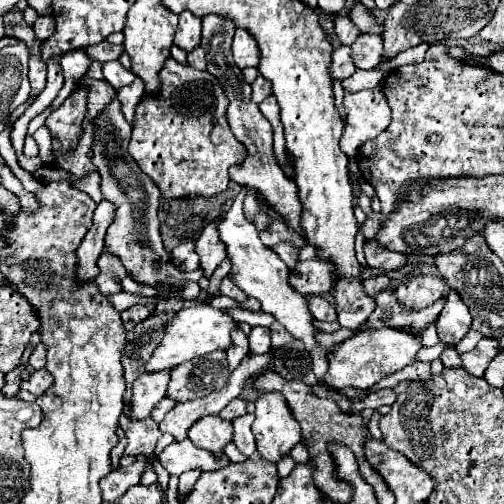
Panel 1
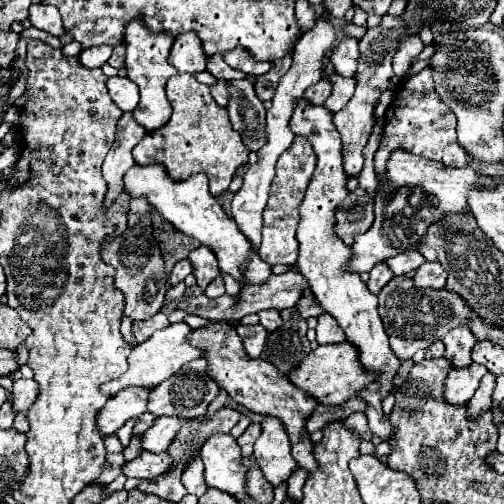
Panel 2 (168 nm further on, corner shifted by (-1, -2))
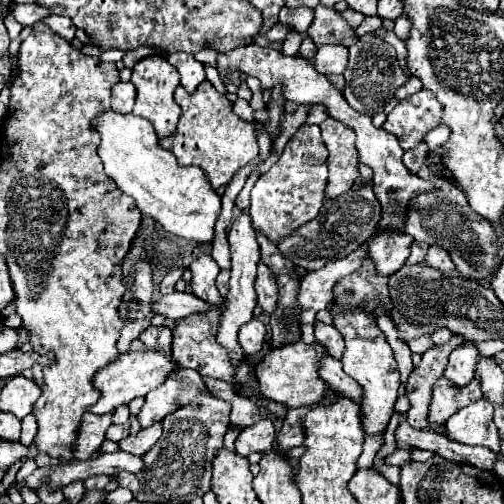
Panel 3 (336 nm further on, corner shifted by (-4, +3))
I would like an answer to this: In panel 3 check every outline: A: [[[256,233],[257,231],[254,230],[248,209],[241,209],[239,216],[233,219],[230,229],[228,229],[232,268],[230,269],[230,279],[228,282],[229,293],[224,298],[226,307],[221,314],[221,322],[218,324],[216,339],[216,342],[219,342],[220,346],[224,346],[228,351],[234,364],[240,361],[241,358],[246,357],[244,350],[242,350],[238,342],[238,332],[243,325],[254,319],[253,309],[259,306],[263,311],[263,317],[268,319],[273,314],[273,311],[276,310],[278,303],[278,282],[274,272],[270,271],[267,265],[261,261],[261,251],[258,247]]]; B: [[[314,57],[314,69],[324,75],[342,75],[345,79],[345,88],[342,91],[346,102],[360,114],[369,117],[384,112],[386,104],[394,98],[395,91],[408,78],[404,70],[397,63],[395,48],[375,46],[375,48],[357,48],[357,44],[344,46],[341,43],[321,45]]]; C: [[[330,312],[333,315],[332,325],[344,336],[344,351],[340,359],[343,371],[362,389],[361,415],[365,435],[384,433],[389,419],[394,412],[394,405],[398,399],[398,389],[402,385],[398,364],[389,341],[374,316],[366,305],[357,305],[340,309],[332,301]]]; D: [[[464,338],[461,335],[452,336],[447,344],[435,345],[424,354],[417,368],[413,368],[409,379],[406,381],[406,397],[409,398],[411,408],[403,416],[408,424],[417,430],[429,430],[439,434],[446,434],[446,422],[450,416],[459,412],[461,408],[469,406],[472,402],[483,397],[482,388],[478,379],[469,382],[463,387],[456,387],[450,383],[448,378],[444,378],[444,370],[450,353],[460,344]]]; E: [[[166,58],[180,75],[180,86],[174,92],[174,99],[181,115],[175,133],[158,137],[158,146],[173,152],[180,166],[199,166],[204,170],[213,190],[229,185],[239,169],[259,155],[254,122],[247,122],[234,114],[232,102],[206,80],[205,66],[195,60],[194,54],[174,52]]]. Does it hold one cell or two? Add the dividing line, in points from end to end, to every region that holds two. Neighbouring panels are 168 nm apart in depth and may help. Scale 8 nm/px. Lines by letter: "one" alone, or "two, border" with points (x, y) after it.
A: two, border (260, 260), (254, 279), (256, 305)
B: two, border (348, 46), (348, 61), (344, 72), (341, 74)
C: one
D: two, border (443, 377), (432, 386), (432, 395), (428, 404), (428, 419), (438, 424), (445, 423)
E: two, border (205, 80), (191, 93), (180, 85)

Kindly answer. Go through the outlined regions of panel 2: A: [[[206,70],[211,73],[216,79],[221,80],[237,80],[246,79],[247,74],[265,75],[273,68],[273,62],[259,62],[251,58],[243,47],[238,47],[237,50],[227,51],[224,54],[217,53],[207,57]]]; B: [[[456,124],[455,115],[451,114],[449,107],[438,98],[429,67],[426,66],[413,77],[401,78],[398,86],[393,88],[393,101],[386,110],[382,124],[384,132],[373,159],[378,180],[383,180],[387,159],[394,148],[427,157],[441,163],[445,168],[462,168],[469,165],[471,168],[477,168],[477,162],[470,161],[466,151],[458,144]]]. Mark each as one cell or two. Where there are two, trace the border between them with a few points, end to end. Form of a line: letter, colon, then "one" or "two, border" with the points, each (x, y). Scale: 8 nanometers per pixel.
A: two, border (223, 54), (222, 59), (227, 64), (246, 74)
B: one

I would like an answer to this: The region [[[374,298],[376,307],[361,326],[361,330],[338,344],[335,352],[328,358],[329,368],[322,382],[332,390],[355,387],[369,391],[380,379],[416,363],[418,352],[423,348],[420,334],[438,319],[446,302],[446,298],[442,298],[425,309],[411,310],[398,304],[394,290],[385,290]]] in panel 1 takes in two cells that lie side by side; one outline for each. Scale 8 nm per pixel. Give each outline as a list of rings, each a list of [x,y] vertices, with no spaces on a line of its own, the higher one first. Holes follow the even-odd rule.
[[[385,290],[374,298],[376,307],[361,326],[362,330],[394,327],[415,330],[418,334],[421,334],[430,323],[434,323],[438,319],[446,302],[446,298],[442,298],[430,307],[425,307],[425,309],[411,310],[402,308],[398,304],[396,297],[394,297],[394,290]]]
[[[382,327],[374,330],[359,330],[354,336],[342,341],[328,358],[328,371],[322,382],[332,390],[349,387],[369,391],[372,385],[388,375],[401,371],[418,361],[418,352],[423,348],[421,335],[415,330]]]

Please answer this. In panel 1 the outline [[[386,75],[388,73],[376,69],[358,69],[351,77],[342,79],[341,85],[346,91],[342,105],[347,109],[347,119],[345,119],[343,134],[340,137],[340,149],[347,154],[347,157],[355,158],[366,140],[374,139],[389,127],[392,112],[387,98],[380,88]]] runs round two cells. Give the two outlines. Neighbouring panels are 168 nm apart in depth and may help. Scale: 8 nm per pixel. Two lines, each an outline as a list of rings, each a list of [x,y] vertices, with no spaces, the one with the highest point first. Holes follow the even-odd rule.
[[[358,69],[351,77],[342,79],[341,85],[343,85],[343,90],[346,92],[362,91],[367,88],[380,87],[382,81],[385,80],[386,75],[388,75],[388,73],[383,73],[376,69]]]
[[[380,87],[345,92],[343,107],[347,109],[340,149],[355,158],[366,140],[374,139],[389,127],[392,112]]]

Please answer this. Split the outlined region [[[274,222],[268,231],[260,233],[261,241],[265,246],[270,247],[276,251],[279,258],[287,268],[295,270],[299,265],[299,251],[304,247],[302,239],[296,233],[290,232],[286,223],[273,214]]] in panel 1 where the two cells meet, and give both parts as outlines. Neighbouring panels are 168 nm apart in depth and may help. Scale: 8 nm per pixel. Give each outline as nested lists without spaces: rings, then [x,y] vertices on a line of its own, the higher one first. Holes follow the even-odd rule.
[[[273,214],[273,216],[274,222],[272,223],[271,228],[264,233],[260,233],[261,241],[264,245],[272,248],[281,241],[291,241],[292,244],[298,247],[298,249],[304,247],[304,244],[302,244],[302,239],[300,239],[296,233],[290,232],[290,229],[287,227],[286,223],[280,219],[277,214]]]
[[[281,241],[277,243],[277,245],[274,245],[272,249],[276,251],[288,269],[295,270],[297,265],[299,265],[299,251],[301,251],[301,249],[298,249],[291,241]]]

